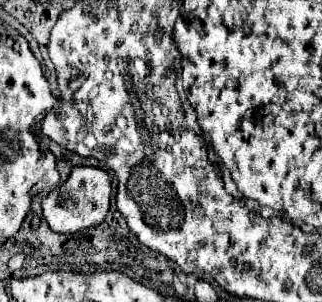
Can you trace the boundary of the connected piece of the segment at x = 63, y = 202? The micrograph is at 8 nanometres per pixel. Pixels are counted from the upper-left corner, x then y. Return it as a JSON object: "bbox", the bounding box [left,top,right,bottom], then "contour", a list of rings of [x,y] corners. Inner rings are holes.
{"bbox":[43,166,111,234],"contour":[[[79,166],[73,168],[71,176],[61,188],[53,190],[43,200],[43,214],[51,230],[61,234],[73,234],[77,230],[85,230],[101,224],[109,210],[109,198],[111,198],[111,176],[95,166]]]}

